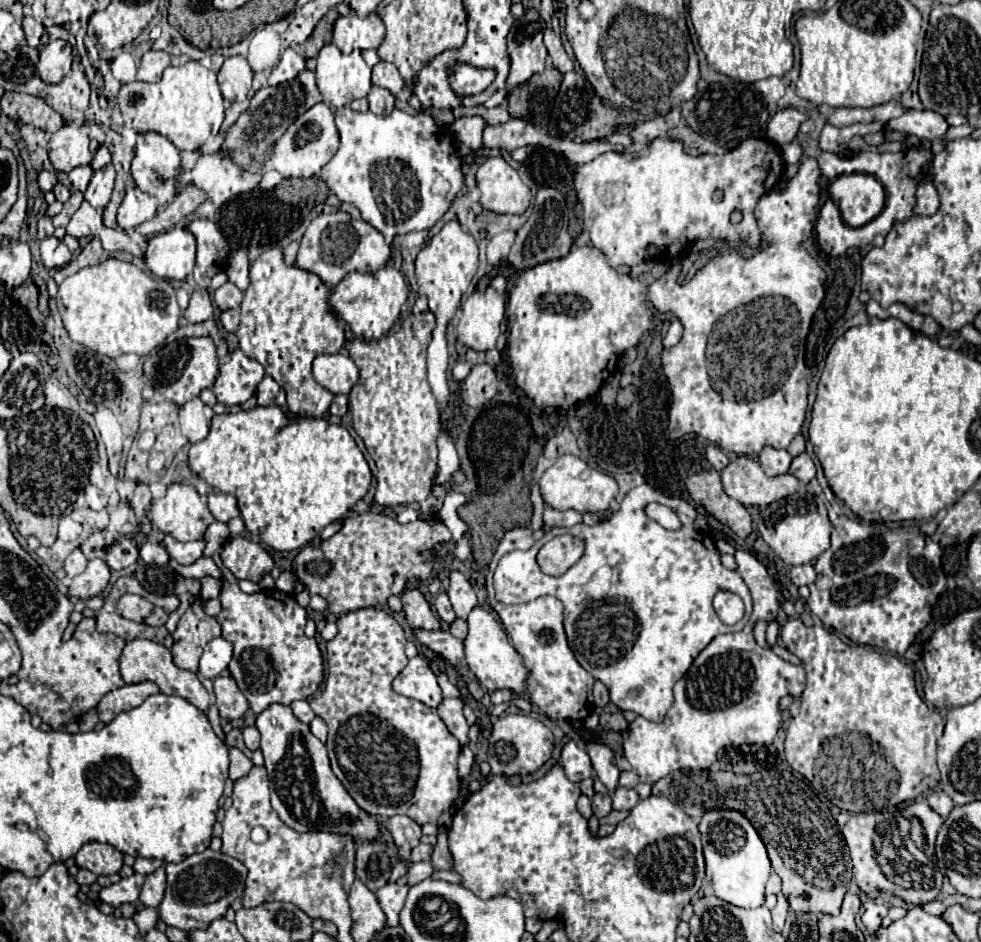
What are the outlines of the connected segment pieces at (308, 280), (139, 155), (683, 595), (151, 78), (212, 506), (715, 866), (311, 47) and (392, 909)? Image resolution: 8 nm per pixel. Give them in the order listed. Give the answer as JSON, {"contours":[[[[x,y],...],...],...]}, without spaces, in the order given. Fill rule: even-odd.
{"contours":[[[[279,248],[263,252],[251,264],[249,276],[251,284],[241,302],[241,322],[237,328],[239,348],[245,356],[261,362],[277,384],[283,384],[287,410],[293,416],[325,416],[335,396],[315,382],[311,362],[321,352],[339,352],[345,344],[343,326],[327,306],[331,290],[319,276],[297,266],[287,266]]],[[[147,132],[137,136],[137,148],[135,148],[135,160],[131,164],[131,174],[135,178],[135,184],[157,198],[160,206],[167,206],[175,197],[177,176],[181,174],[181,152],[169,142],[165,136],[157,132]]],[[[641,484],[623,498],[621,508],[607,520],[599,522],[597,526],[577,524],[573,528],[551,528],[545,536],[535,542],[529,550],[513,550],[505,554],[495,570],[495,590],[497,600],[503,604],[523,604],[535,600],[539,594],[551,594],[559,598],[565,606],[565,632],[569,640],[569,648],[573,650],[577,662],[597,680],[601,680],[609,688],[611,702],[617,704],[621,710],[631,710],[651,722],[661,722],[667,710],[673,704],[673,684],[689,670],[691,662],[697,654],[717,636],[725,632],[743,630],[751,616],[751,594],[745,586],[743,578],[735,570],[727,570],[721,560],[713,540],[707,534],[701,534],[693,528],[697,512],[691,504],[681,498],[671,498],[661,494],[659,490],[651,488],[649,484]],[[649,502],[659,502],[669,506],[679,520],[683,522],[681,530],[665,530],[661,524],[651,520],[645,514],[645,506]],[[559,534],[573,534],[585,540],[585,554],[583,558],[563,576],[547,576],[537,566],[537,552],[539,548],[559,536]],[[717,590],[729,590],[743,598],[745,602],[745,616],[735,626],[727,626],[715,614],[711,600]]],[[[149,50],[143,54],[139,72],[137,72],[137,80],[141,82],[159,82],[163,70],[171,64],[171,56],[163,50]]],[[[223,492],[209,494],[209,510],[219,522],[229,522],[231,518],[239,516],[237,498],[233,494],[223,494]]],[[[709,810],[699,822],[707,880],[717,898],[741,906],[757,908],[765,902],[765,884],[771,874],[771,862],[753,824],[739,810]]],[[[339,4],[339,6],[331,8],[331,10],[321,18],[321,22],[315,26],[313,34],[311,34],[311,36],[307,38],[307,42],[305,42],[305,58],[317,56],[319,50],[321,50],[325,44],[331,42],[335,20],[341,18],[341,16],[347,16],[347,14],[351,14],[351,8],[349,8],[347,4]]],[[[385,884],[381,890],[377,890],[377,900],[381,904],[381,910],[387,916],[389,926],[399,924],[399,912],[401,906],[405,904],[409,886],[399,886],[399,884]]]]}

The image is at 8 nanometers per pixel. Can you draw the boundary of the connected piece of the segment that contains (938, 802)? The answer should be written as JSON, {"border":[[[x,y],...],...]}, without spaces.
{"border":[[[935,790],[935,792],[931,792],[929,794],[929,798],[927,798],[927,802],[929,802],[929,806],[941,816],[941,818],[947,818],[949,816],[949,812],[953,810],[953,800],[943,792],[943,790]]]}

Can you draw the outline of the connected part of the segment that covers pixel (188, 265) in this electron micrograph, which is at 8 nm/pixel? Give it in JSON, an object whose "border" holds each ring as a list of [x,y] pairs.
{"border":[[[173,228],[149,238],[147,268],[165,280],[185,280],[195,266],[195,238],[185,228]]]}

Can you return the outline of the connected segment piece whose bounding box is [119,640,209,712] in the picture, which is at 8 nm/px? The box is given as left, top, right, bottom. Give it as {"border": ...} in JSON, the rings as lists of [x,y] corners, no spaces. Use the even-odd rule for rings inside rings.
{"border":[[[129,640],[119,656],[119,670],[121,670],[121,678],[125,680],[125,684],[137,684],[137,682],[145,682],[151,680],[159,686],[159,690],[163,694],[173,694],[173,696],[181,696],[187,702],[191,702],[193,706],[197,706],[199,710],[207,712],[209,708],[209,694],[203,688],[203,684],[199,682],[195,672],[183,670],[179,666],[175,666],[171,650],[165,648],[159,642],[153,640]]]}

